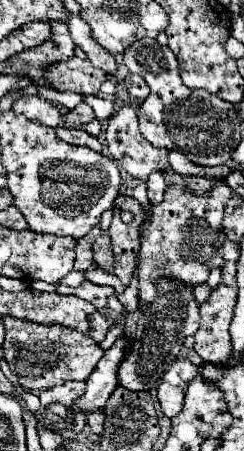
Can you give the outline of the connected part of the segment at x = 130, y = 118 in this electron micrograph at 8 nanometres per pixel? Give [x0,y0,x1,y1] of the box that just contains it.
[106,104,212,194]

